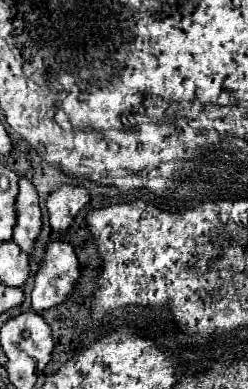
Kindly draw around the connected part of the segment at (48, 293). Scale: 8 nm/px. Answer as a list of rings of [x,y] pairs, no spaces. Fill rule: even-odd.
[[[50,240],[44,246],[44,258],[34,276],[32,308],[42,312],[58,306],[72,292],[80,276],[74,248],[64,240]]]

